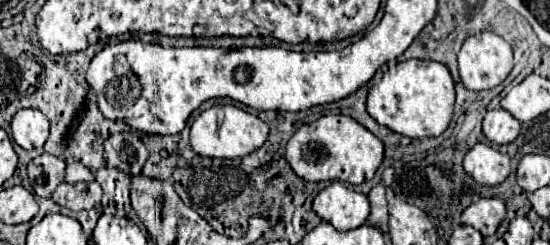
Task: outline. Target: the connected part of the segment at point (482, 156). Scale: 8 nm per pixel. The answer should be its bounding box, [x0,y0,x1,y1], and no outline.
[463,143,511,187]

